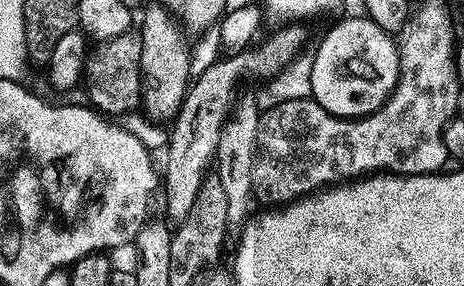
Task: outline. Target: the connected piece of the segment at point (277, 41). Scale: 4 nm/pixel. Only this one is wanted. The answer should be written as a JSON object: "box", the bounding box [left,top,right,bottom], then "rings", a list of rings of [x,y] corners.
{"box":[161,27,304,222],"rings":[[[280,27],[278,29],[280,32],[268,40],[260,39],[254,46],[248,46],[228,55],[231,56],[228,60],[217,59],[214,64],[206,65],[200,71],[203,72],[200,76],[198,73],[194,77],[193,83],[188,87],[187,96],[183,99],[181,110],[170,125],[171,145],[167,148],[167,169],[162,169],[161,172],[161,188],[162,191],[167,191],[168,214],[166,215],[172,221],[182,222],[189,215],[193,202],[197,199],[197,192],[216,159],[216,148],[222,126],[236,101],[235,87],[246,76],[256,76],[260,82],[267,82],[293,63],[304,51],[302,50],[303,32],[299,28],[302,27]]]}

